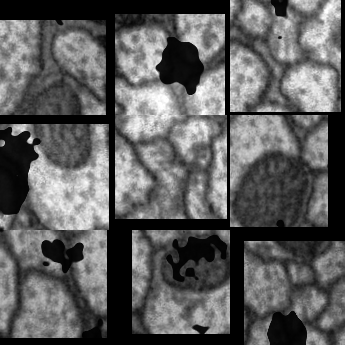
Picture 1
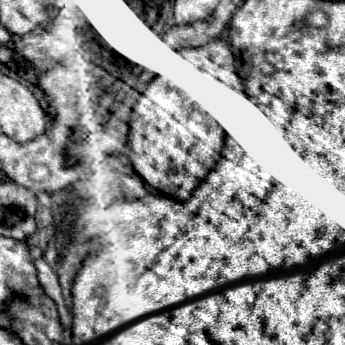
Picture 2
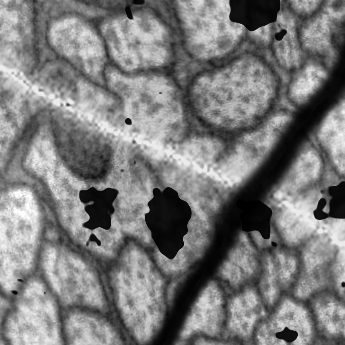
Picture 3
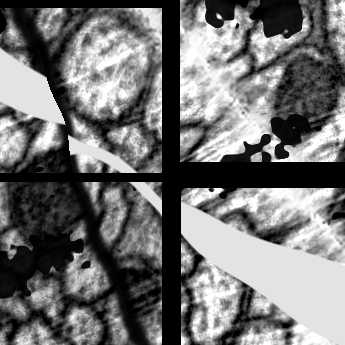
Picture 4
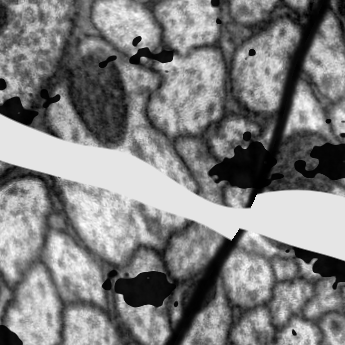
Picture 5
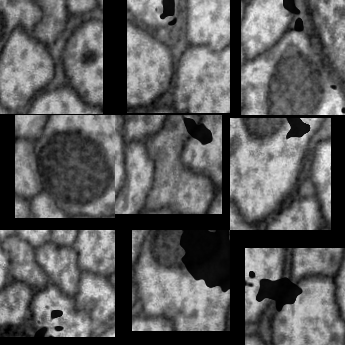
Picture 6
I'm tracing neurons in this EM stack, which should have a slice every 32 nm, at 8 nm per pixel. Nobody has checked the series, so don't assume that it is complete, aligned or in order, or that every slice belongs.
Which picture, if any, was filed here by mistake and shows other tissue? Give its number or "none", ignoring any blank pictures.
2

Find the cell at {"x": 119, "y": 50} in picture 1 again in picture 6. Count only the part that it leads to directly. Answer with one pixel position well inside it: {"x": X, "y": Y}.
{"x": 212, "y": 15}

